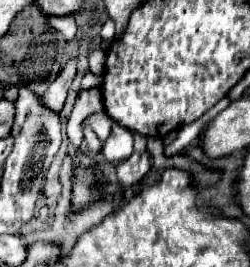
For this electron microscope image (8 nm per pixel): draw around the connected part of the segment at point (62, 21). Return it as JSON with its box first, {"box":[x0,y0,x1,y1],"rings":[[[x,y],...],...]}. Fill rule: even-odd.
{"box":[49,16,77,42],"rings":[[[49,16],[49,26],[63,32],[63,36],[71,42],[77,34],[77,24],[75,24],[75,18],[73,16],[65,16],[65,18],[57,18],[57,16]]]}

